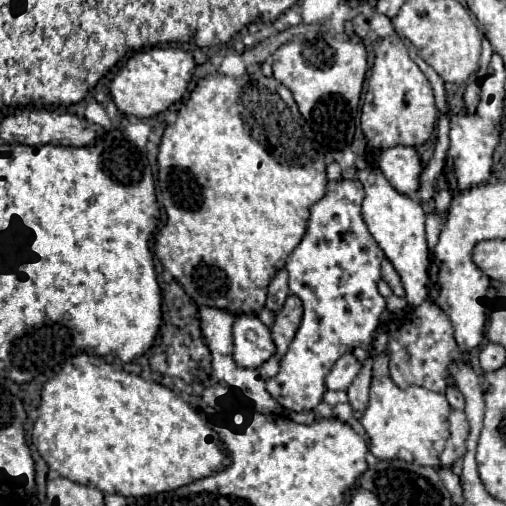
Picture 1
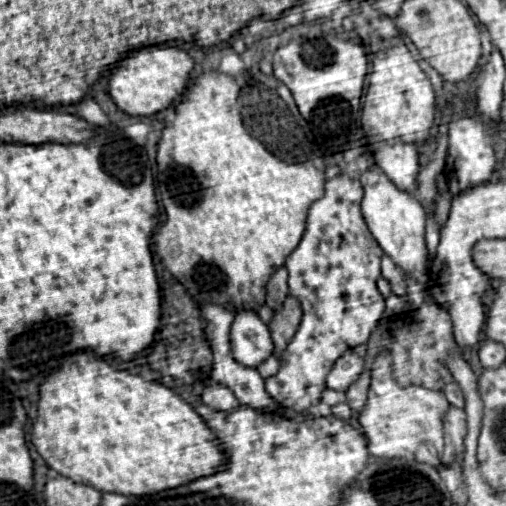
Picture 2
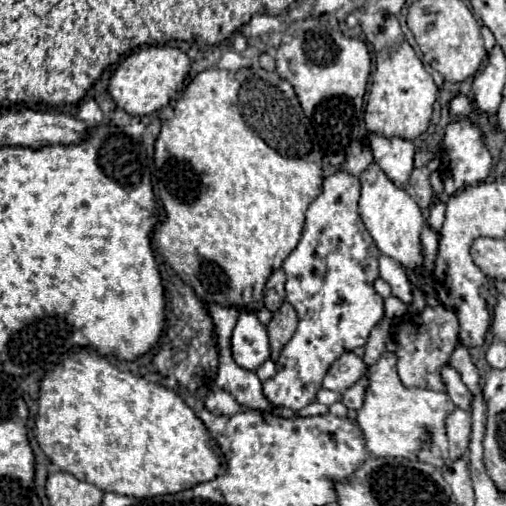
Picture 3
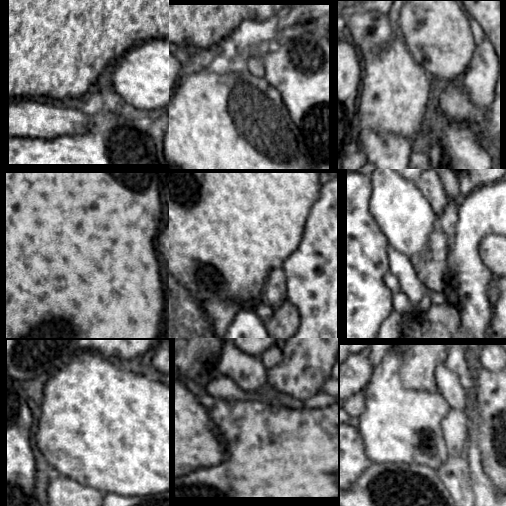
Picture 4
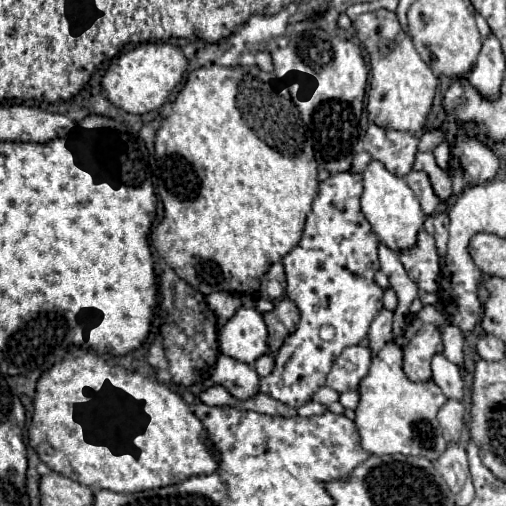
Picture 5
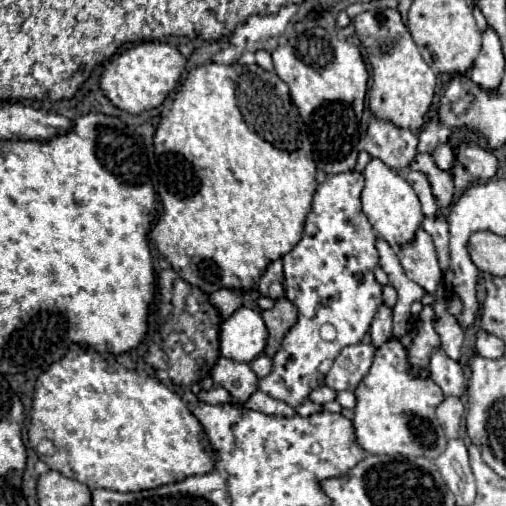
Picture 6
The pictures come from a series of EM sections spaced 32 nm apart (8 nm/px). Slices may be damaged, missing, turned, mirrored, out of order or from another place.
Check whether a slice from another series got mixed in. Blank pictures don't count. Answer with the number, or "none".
none

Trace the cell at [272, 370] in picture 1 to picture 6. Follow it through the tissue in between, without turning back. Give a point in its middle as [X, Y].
[262, 366]

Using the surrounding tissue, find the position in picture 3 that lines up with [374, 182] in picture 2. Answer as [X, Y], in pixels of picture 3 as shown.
[372, 181]

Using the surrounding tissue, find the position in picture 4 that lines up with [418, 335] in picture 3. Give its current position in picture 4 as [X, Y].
[423, 332]

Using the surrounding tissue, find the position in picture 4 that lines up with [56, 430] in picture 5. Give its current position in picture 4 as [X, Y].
[62, 432]

